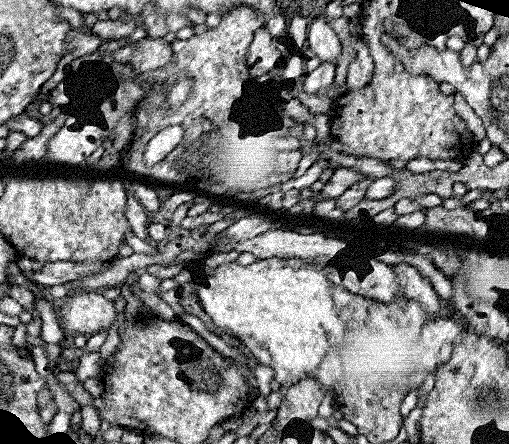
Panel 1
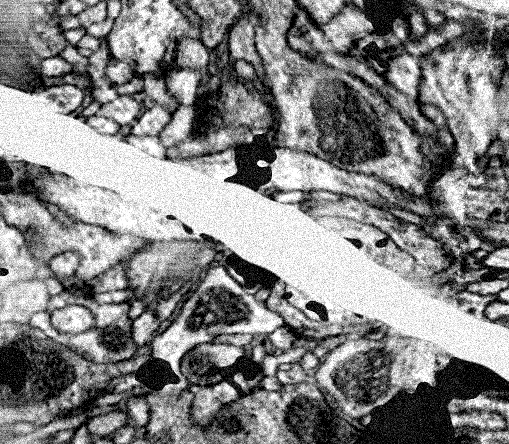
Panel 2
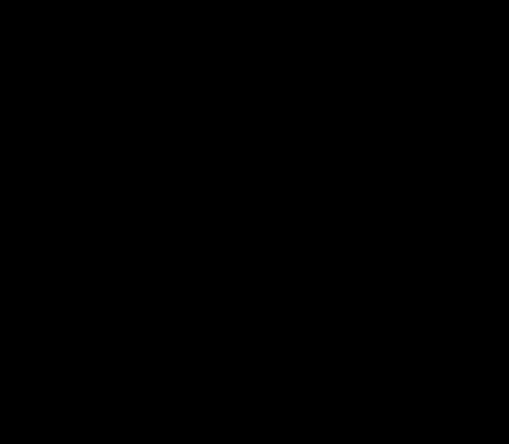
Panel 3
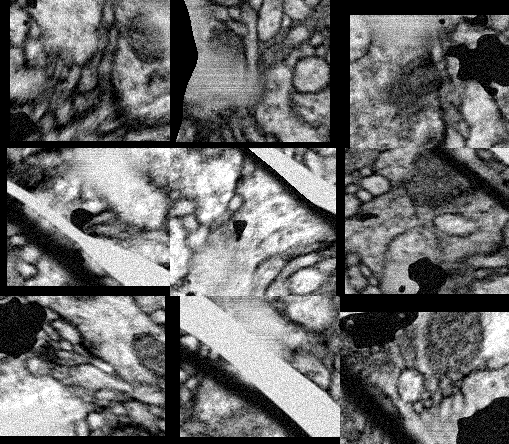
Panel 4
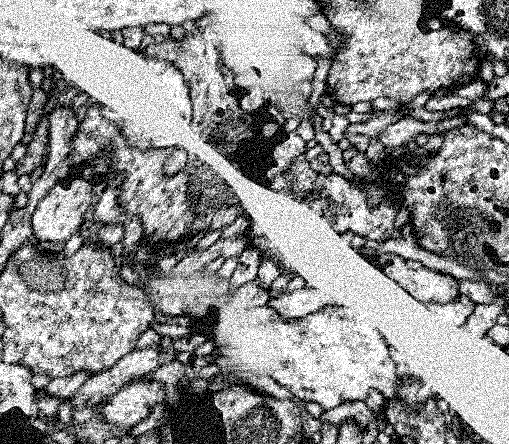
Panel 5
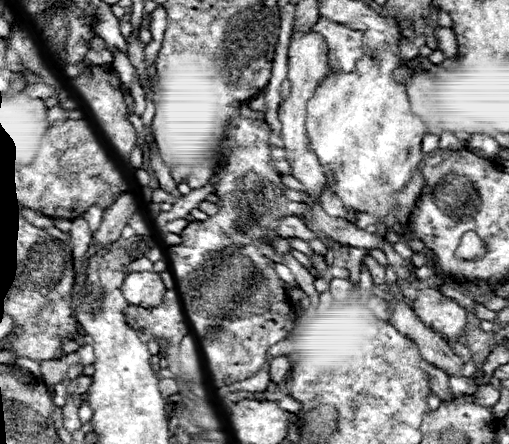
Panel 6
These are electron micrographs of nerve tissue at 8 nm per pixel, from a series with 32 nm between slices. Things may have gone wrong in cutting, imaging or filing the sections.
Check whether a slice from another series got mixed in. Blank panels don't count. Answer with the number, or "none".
2

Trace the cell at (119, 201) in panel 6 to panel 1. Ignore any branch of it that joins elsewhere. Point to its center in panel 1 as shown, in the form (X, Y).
(320, 37)

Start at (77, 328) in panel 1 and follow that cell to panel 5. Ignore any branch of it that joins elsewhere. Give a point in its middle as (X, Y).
(129, 406)

